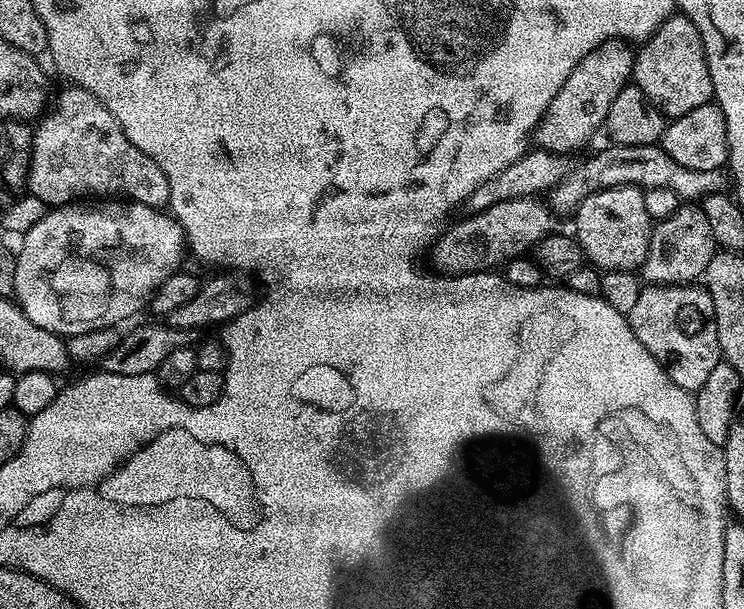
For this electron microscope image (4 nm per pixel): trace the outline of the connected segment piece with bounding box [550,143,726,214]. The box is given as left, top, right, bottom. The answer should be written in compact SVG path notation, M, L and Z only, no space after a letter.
M659 143L646 146L617 144L607 147L601 152L594 153L589 160L584 161L577 168L575 165L568 172L566 178L562 178L562 182L558 182L551 188L550 204L557 213L575 213L576 207L586 198L590 198L590 194L626 184L633 184L634 187L642 189L667 186L670 190L674 190L684 202L699 202L711 192L725 191L726 176L723 171L686 170L686 166L678 166L678 162L674 162L674 158L670 158Z

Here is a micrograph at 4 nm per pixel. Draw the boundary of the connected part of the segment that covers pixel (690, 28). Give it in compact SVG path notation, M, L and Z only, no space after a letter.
M667 16L658 26L658 30L654 30L654 34L647 37L643 43L635 53L636 65L632 67L632 80L665 117L675 118L690 114L690 110L713 99L712 79L702 38L698 34L698 26L694 26L688 16Z

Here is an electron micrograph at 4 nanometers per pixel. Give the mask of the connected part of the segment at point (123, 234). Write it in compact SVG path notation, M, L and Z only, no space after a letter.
M104 198L99 202L73 202L53 207L51 210L45 211L43 218L34 222L34 226L30 226L28 232L23 233L21 240L24 241L21 242L20 248L18 247L18 251L15 253L16 269L14 270L13 286L15 303L19 304L21 310L26 314L26 318L30 318L30 322L34 322L34 326L42 326L55 336L65 338L86 334L90 330L99 328L116 328L123 320L130 319L135 312L142 310L144 312L156 288L162 286L164 281L175 272L181 271L183 264L180 263L183 262L184 256L186 257L184 232L167 211L115 198Z

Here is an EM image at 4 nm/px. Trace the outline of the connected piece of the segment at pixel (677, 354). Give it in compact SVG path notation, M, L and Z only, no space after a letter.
M648 284L641 287L638 294L638 302L627 315L628 324L638 334L638 342L654 354L654 358L662 367L664 373L669 376L685 394L695 394L706 382L710 370L722 363L720 347L718 346L718 326L714 318L714 302L710 294L703 286L692 284Z

